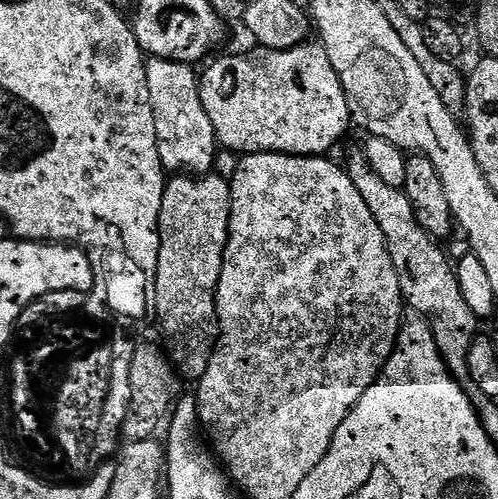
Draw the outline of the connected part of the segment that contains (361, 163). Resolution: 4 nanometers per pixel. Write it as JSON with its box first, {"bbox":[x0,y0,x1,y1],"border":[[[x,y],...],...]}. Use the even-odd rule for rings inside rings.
{"bbox":[345,151,481,383],"border":[[[355,151],[355,154],[345,161],[345,168],[357,191],[361,191],[365,207],[373,211],[373,219],[377,219],[381,235],[385,235],[389,259],[393,259],[393,267],[397,267],[397,279],[401,283],[406,308],[416,309],[425,325],[427,320],[426,328],[434,337],[452,377],[460,383],[466,382],[471,375],[467,366],[469,351],[480,332],[481,321],[473,311],[469,311],[469,303],[465,303],[465,295],[461,295],[461,287],[455,274],[456,266],[447,256],[444,246],[432,237],[431,233],[425,231],[421,223],[417,223],[417,215],[413,215],[413,203],[409,203],[402,189],[389,187],[389,183],[385,183],[385,179],[381,179],[369,167],[362,152]]]}

